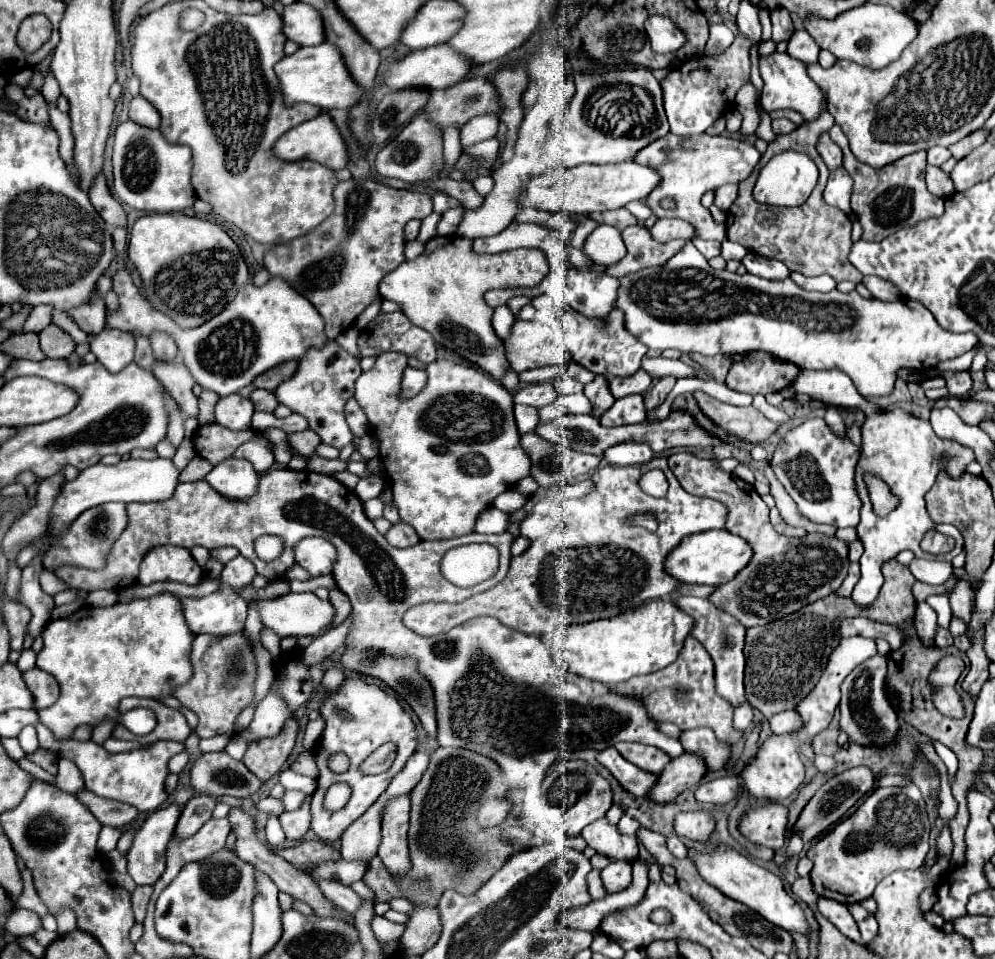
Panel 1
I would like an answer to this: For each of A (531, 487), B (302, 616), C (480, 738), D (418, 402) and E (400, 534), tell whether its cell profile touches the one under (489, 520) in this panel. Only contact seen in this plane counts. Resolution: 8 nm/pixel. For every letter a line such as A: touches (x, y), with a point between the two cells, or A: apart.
A: apart
B: apart
C: touches (489, 533)
D: touches (477, 518)
E: apart

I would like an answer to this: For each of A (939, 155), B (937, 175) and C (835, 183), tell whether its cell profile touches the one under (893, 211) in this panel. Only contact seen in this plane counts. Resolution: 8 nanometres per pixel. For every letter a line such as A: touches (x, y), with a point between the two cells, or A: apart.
A: touches (925, 159)
B: touches (927, 188)
C: touches (851, 188)

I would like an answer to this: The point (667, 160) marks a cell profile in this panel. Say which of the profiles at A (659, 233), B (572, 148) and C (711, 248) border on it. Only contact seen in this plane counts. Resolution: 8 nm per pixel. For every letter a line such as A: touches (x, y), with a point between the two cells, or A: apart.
A: touches (684, 220)
B: touches (649, 144)
C: touches (707, 239)

